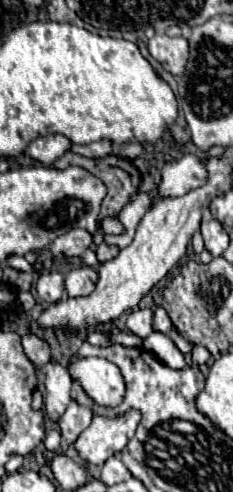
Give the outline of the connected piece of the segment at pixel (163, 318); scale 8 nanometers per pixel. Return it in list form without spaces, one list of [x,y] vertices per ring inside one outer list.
[[[158,307],[154,312],[154,329],[160,331],[160,333],[170,333],[172,331],[170,317],[162,307]]]

